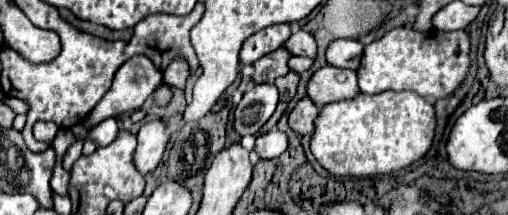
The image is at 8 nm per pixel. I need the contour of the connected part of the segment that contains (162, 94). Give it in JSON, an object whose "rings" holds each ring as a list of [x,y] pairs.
{"rings":[[[161,81],[161,83],[155,87],[155,91],[153,91],[153,99],[155,99],[155,103],[157,103],[159,107],[169,105],[171,99],[173,99],[173,87],[167,85],[165,81]]]}

